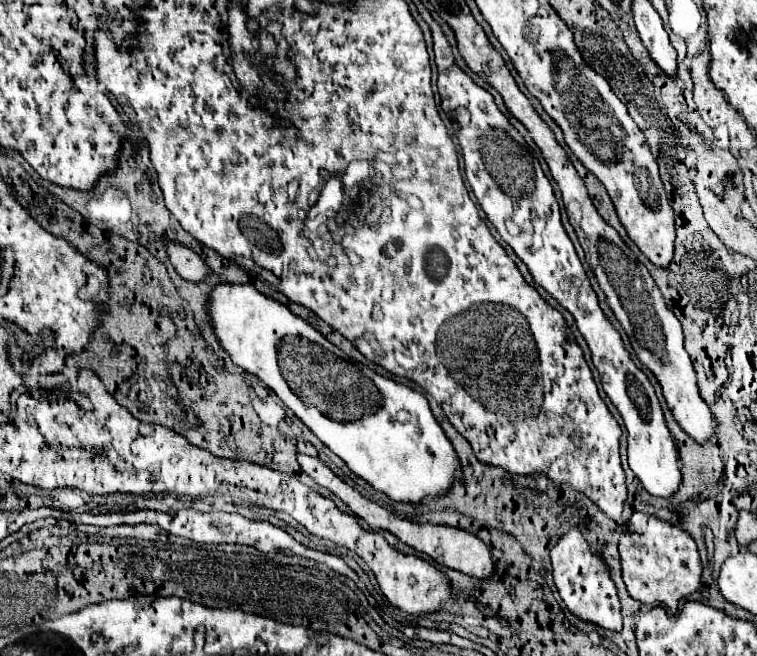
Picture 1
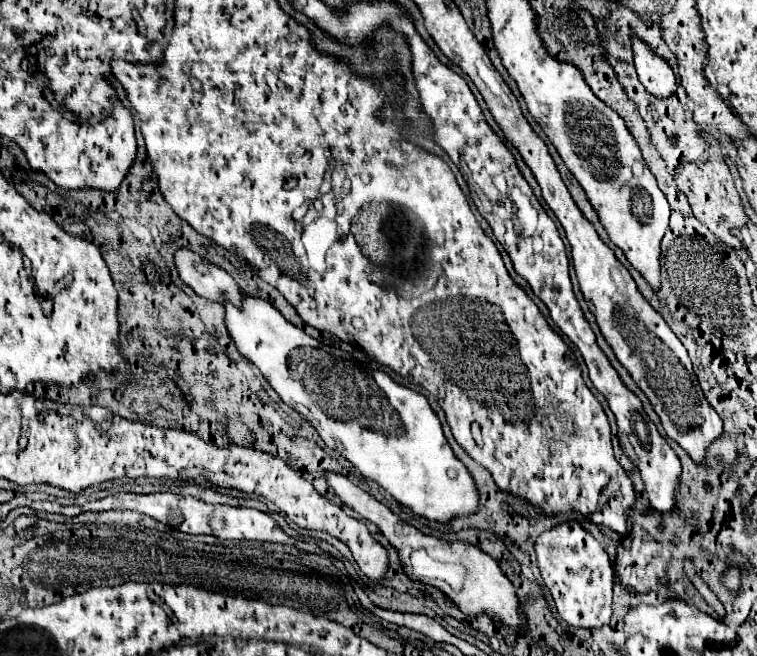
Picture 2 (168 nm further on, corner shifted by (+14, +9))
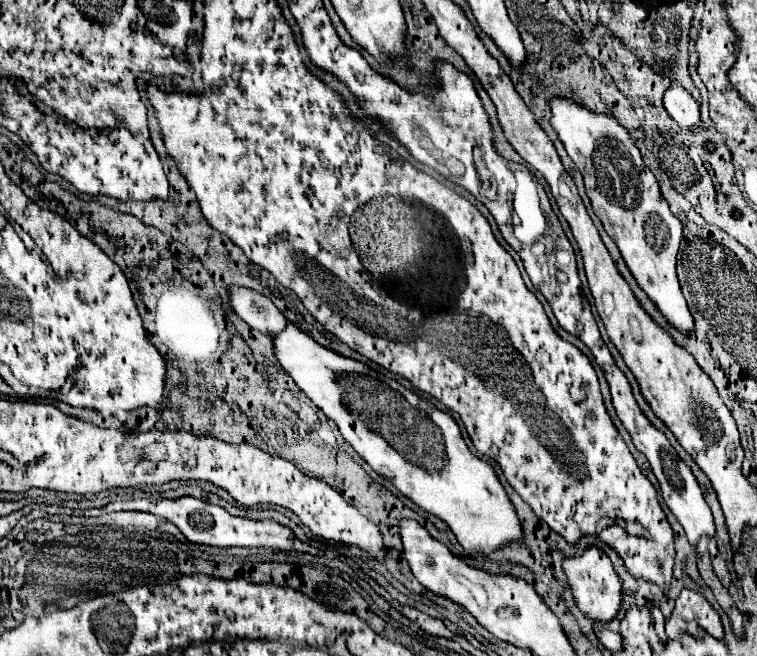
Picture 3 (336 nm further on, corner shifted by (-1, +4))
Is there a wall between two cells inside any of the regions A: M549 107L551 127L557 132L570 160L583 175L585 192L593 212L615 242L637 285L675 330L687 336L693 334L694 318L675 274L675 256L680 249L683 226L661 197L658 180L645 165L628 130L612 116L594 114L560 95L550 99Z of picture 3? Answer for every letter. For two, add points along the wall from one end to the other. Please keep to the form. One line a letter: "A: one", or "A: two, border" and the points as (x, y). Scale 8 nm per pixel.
A: one

